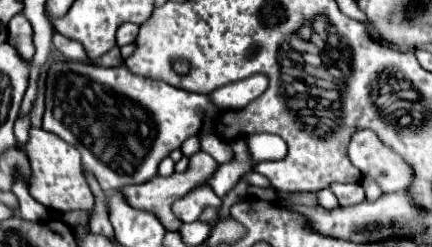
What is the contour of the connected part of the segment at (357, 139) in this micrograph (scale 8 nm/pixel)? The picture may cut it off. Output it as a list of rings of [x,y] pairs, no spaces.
[[[358,129],[350,137],[350,161],[366,177],[374,177],[382,191],[406,189],[414,179],[414,169],[390,147],[382,145],[370,129]]]

